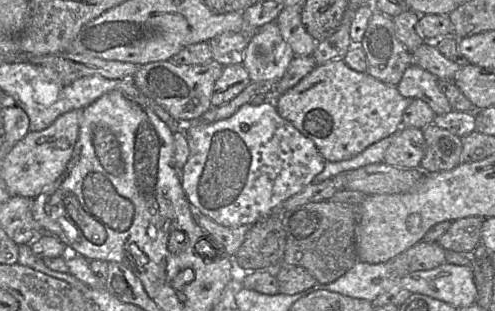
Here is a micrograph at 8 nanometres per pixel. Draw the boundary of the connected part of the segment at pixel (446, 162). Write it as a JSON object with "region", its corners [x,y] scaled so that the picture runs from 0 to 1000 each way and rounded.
{"region":[[[875,395],[853,421],[861,450],[861,489],[846,540],[859,556],[905,550],[933,524],[933,441]]]}

